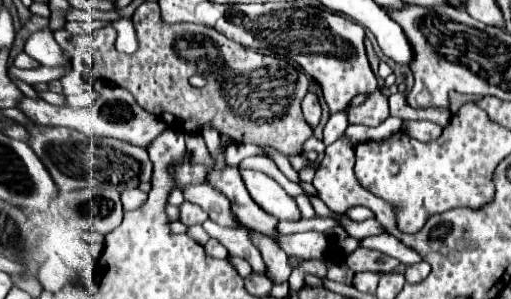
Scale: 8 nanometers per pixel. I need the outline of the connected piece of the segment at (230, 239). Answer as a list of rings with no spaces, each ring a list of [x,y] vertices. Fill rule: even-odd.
[[[209,219],[203,223],[203,229],[209,233],[209,237],[219,239],[227,247],[229,255],[245,259],[253,267],[253,273],[269,277],[267,275],[267,265],[263,263],[263,257],[261,257],[259,249],[249,241],[247,229],[241,229],[241,227],[237,227],[237,229],[235,227],[233,229],[231,227],[221,227],[221,225],[217,225],[217,223],[209,221]]]

